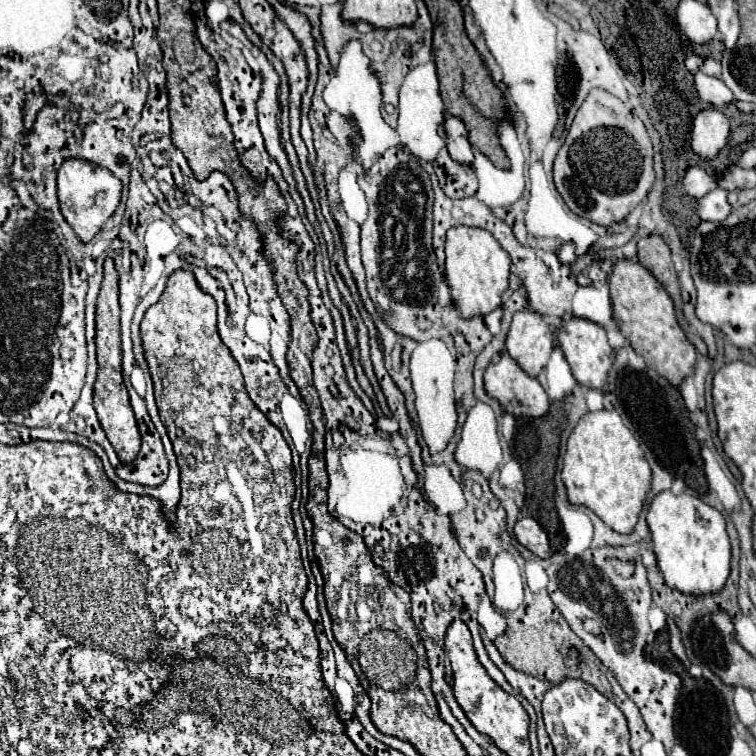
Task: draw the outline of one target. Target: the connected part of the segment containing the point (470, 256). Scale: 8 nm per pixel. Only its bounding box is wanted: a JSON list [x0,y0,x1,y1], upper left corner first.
[445,227,511,319]

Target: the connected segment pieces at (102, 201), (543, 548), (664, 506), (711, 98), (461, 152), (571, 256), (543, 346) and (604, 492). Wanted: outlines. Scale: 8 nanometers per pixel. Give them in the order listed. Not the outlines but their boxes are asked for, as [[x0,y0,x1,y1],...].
[[57,157,121,243],[515,517,551,559],[647,493,731,595],[695,73,735,105],[443,117,475,167],[557,243,577,265],[505,311,555,377],[563,411,651,533]]

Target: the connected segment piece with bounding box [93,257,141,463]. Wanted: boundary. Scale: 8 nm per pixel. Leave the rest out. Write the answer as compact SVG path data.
M111 257L105 259L105 277L101 283L101 291L99 291L99 299L97 299L97 363L99 363L99 371L97 371L97 381L95 381L95 411L99 415L101 425L105 427L105 433L111 441L111 445L115 447L119 459L123 463L131 463L141 447L141 433L137 429L137 421L135 421L135 413L131 409L129 403L129 395L127 389L123 385L123 377L121 377L121 325L119 325L119 273L115 269L115 263Z

